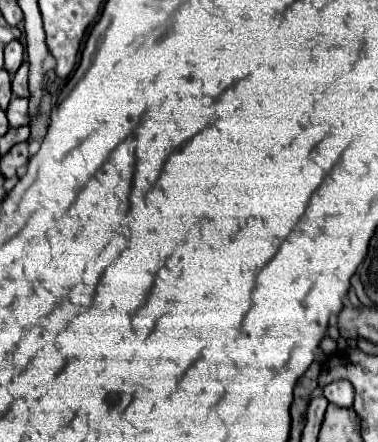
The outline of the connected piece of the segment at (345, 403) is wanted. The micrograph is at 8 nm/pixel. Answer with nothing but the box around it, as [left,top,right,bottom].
[323,379,353,407]

